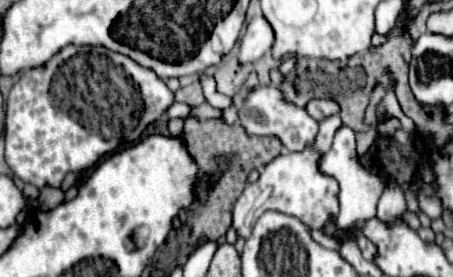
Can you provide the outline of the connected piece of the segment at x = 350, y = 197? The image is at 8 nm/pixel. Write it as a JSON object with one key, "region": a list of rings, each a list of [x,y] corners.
{"region":[[[342,125],[335,134],[334,144],[330,150],[321,157],[319,170],[339,181],[339,213],[337,225],[341,229],[349,229],[357,221],[369,221],[375,217],[377,201],[385,189],[385,181],[373,173],[369,173],[357,159],[356,140],[354,131]]]}

